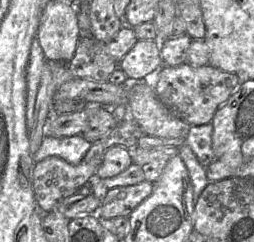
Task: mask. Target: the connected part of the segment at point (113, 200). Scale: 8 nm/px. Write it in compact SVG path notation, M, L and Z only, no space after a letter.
M142 181L138 184L109 189L102 200L97 216L101 220L129 217L131 212L151 195L154 183Z

